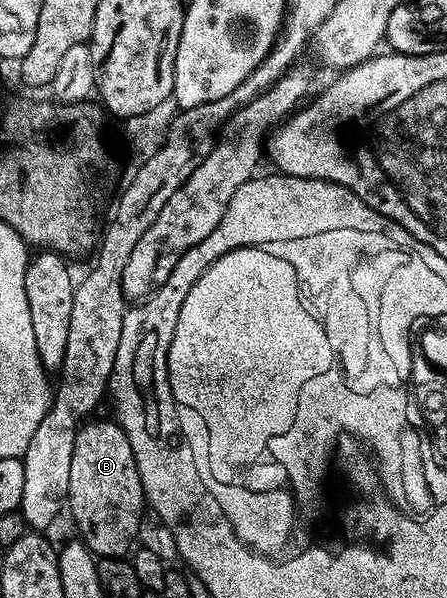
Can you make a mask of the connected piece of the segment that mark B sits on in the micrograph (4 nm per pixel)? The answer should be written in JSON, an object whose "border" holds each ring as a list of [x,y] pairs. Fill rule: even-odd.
{"border":[[[106,419],[90,422],[83,422],[75,433],[67,491],[68,512],[70,511],[79,533],[82,534],[79,535],[81,542],[85,543],[89,551],[93,551],[98,557],[122,557],[135,546],[134,538],[142,527],[142,510],[145,512],[148,507],[146,494],[142,488],[140,473],[136,469],[132,445],[128,445],[128,437],[121,427],[117,422],[110,420],[109,423]]]}

